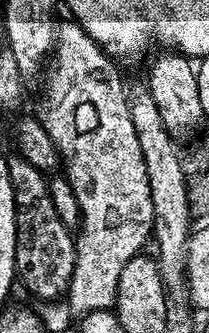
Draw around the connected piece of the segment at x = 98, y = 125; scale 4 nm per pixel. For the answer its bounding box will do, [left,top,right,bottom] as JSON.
[37,19,155,315]

